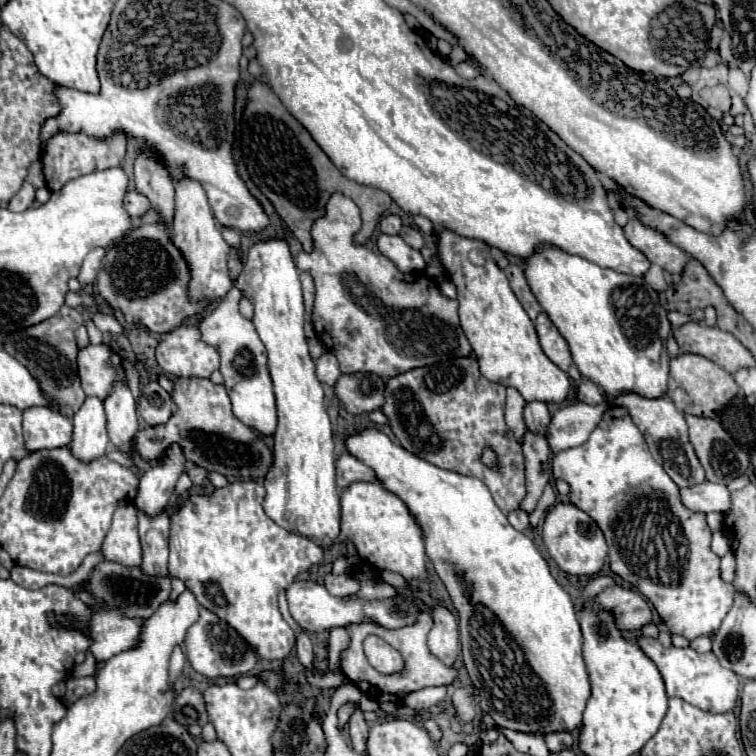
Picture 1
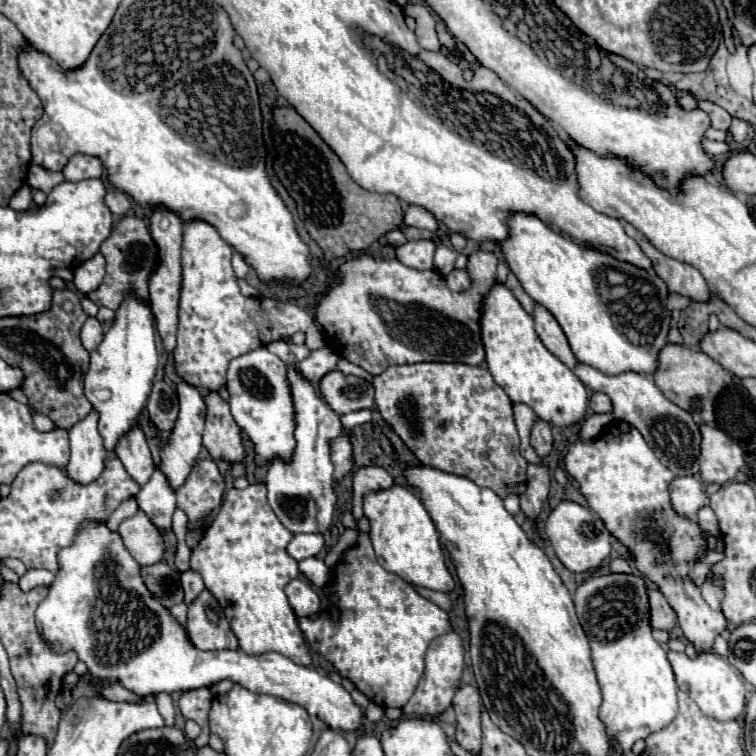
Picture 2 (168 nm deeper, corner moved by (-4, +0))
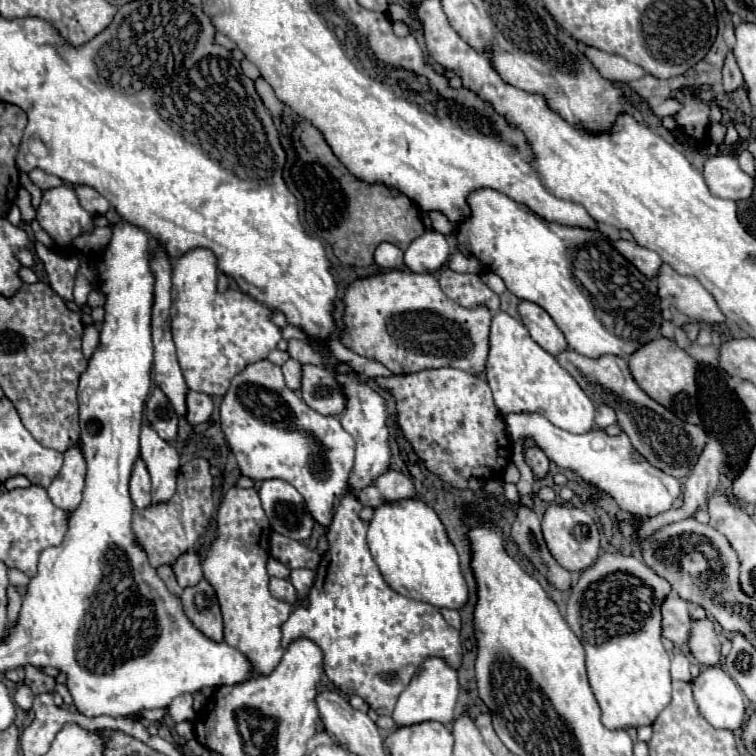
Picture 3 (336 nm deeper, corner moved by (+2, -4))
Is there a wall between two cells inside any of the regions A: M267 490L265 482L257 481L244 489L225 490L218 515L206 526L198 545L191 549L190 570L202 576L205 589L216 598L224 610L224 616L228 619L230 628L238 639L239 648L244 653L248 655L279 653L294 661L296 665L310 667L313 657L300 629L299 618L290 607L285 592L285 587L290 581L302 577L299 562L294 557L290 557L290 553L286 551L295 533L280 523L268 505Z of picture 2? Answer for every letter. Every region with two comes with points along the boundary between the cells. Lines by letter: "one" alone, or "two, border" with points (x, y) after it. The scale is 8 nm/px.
A: one

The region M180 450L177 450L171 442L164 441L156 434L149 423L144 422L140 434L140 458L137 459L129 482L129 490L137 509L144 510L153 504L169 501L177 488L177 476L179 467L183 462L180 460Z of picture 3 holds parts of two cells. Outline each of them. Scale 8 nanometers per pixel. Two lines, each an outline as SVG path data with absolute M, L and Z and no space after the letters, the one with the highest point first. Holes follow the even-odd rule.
M144 422L140 434L140 458L151 477L153 504L169 501L176 492L179 467L183 462L178 455L181 455L180 450L160 438L152 426Z
M142 458L137 459L129 482L129 490L137 509L144 510L153 505L151 497L151 477Z

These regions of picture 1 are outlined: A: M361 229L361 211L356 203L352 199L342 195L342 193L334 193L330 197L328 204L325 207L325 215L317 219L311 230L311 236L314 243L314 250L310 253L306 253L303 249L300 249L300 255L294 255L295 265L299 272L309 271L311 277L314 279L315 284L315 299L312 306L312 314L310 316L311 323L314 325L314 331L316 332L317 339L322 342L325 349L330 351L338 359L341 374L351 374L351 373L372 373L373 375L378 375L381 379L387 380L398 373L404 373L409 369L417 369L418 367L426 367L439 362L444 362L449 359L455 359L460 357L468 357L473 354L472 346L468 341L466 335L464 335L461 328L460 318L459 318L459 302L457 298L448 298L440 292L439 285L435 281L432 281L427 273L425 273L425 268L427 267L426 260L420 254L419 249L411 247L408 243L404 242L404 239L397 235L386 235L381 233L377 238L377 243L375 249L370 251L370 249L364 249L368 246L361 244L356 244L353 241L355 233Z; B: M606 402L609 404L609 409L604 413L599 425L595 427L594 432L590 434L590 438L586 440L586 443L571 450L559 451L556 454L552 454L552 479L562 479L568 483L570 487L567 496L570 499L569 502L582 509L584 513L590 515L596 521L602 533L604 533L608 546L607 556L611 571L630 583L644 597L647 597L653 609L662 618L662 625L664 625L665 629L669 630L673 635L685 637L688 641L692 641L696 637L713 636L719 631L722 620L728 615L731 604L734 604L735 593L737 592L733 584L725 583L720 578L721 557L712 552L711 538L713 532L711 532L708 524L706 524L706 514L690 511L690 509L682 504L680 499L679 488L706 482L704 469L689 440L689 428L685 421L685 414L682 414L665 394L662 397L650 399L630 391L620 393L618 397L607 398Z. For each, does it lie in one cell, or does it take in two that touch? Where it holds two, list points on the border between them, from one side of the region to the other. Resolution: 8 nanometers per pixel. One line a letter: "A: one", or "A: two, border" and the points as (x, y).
A: two, border (375, 250), (386, 256), (403, 272), (424, 272)
B: two, border (609, 406), (621, 406), (627, 412), (643, 436), (649, 453), (678, 488)

